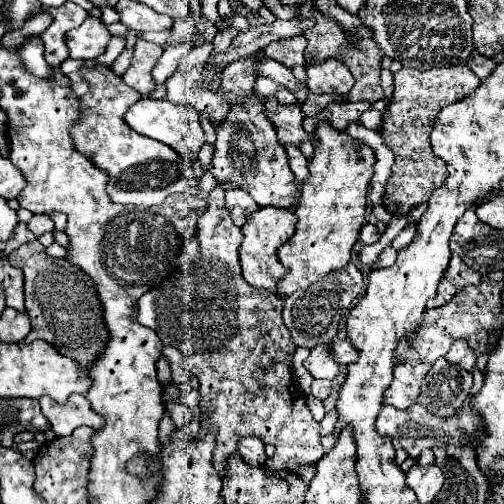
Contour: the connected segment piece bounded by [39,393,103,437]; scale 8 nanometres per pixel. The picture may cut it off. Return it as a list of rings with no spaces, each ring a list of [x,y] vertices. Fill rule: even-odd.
[[[71,395],[65,403],[55,403],[51,397],[41,397],[41,411],[45,413],[45,417],[51,423],[51,429],[55,431],[55,435],[63,437],[63,435],[71,435],[77,427],[87,425],[95,431],[99,431],[103,427],[103,419],[101,415],[97,415],[89,401],[83,395]]]

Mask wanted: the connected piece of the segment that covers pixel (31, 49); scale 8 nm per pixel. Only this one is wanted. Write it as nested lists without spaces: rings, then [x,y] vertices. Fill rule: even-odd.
[[[31,35],[27,37],[21,45],[21,59],[25,59],[25,69],[31,71],[31,75],[37,75],[39,79],[49,79],[49,63],[45,63],[43,57],[43,47],[41,47],[41,37]]]

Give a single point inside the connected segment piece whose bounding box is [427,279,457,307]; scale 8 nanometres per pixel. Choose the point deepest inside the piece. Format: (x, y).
(445, 293)

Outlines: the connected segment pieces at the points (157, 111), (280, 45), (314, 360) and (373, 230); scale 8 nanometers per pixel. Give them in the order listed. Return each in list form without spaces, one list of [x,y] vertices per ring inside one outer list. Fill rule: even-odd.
[[[139,99],[125,113],[125,123],[131,129],[135,129],[137,133],[173,147],[189,165],[193,165],[197,161],[197,153],[201,151],[201,147],[205,143],[205,133],[199,123],[199,113],[189,107],[171,103],[167,99]]]
[[[297,35],[297,37],[291,37],[291,39],[281,39],[281,41],[275,41],[271,45],[267,45],[263,49],[263,53],[267,53],[269,59],[275,59],[279,63],[283,63],[285,67],[293,69],[297,65],[305,65],[305,37],[303,35]]]
[[[323,343],[323,345],[317,345],[311,355],[303,361],[303,367],[315,377],[315,379],[335,379],[337,373],[339,373],[339,367],[333,359],[333,355],[329,353],[327,349],[329,345]]]
[[[365,223],[365,225],[361,227],[361,235],[359,235],[359,239],[363,241],[363,245],[371,245],[371,243],[375,243],[375,241],[379,239],[379,231],[377,231],[377,227],[371,225],[371,223]]]

